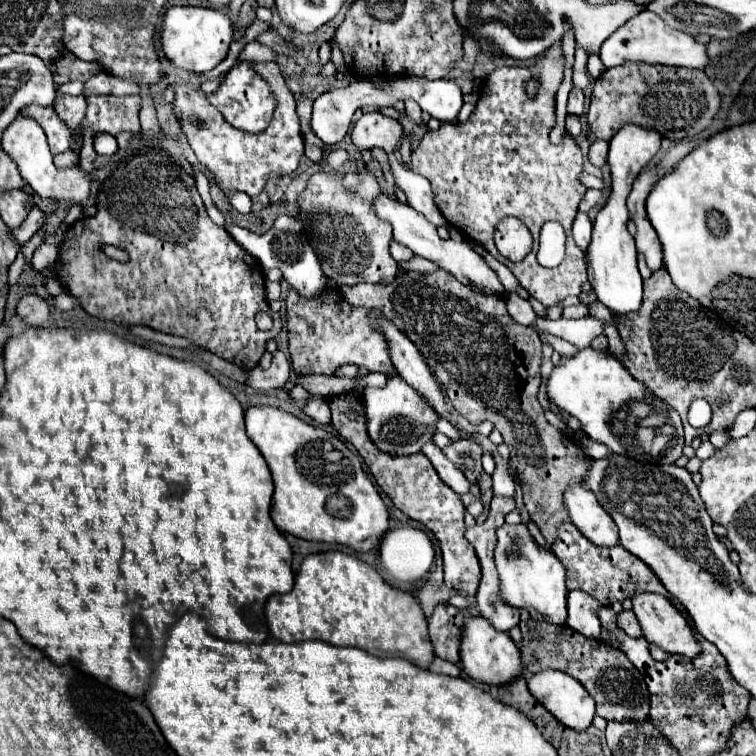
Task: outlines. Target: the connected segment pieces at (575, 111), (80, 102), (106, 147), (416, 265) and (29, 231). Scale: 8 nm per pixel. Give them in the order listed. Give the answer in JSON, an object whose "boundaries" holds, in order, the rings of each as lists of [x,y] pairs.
{"boundaries":[[[[574,89],[570,92],[567,103],[567,112],[569,114],[581,116],[585,113],[584,93],[580,89]]],[[[56,92],[54,110],[56,110],[56,114],[60,114],[60,118],[70,128],[78,128],[78,122],[82,120],[82,114],[86,112],[86,100],[84,100],[84,96],[66,96],[66,94],[62,96]]],[[[98,134],[98,138],[94,138],[94,150],[98,152],[98,154],[106,154],[106,156],[110,156],[110,154],[114,154],[116,152],[116,138],[114,136],[110,136],[110,134]]],[[[416,256],[410,264],[400,264],[400,270],[414,270],[414,272],[434,272],[438,270],[440,266],[436,262],[430,262],[422,256]]],[[[36,206],[30,210],[28,218],[18,226],[18,228],[12,228],[10,230],[10,236],[18,242],[18,244],[26,244],[40,228],[42,228],[42,222],[44,222],[44,214],[42,210],[38,210]]]]}

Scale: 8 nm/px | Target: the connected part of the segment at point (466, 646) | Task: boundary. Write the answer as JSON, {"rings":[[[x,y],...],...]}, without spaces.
{"rings":[[[466,614],[464,626],[462,626],[462,642],[460,642],[460,662],[464,672],[474,678],[476,682],[490,684],[490,686],[500,686],[500,682],[510,682],[514,674],[522,672],[522,662],[520,662],[520,650],[512,642],[508,634],[502,634],[490,626],[482,616],[476,614]]]}

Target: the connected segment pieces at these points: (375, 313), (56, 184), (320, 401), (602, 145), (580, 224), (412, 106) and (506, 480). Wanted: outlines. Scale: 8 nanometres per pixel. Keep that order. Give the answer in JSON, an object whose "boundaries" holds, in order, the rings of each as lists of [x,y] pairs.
{"boundaries":[[[[326,288],[316,298],[304,298],[296,290],[288,290],[286,296],[286,316],[288,316],[288,342],[292,348],[292,370],[298,376],[308,374],[332,374],[338,366],[356,364],[368,372],[380,372],[394,376],[396,368],[388,354],[388,342],[384,332],[376,330],[372,322],[382,318],[378,308],[350,306],[340,290]]],[[[20,114],[4,130],[2,148],[10,154],[10,158],[14,158],[14,162],[18,162],[18,170],[20,170],[20,176],[24,178],[24,182],[28,182],[42,198],[66,200],[66,202],[74,202],[74,204],[84,204],[88,200],[88,196],[90,196],[90,176],[80,166],[58,168],[54,164],[54,156],[48,148],[46,134],[34,120]]],[[[312,398],[306,406],[304,406],[304,412],[316,420],[318,424],[330,424],[332,420],[332,412],[330,412],[330,404],[326,404],[328,400],[324,398]]],[[[606,140],[592,142],[590,152],[588,152],[588,158],[590,158],[590,162],[594,166],[604,166],[606,164],[606,158],[608,158],[608,142]]],[[[578,212],[576,214],[576,220],[574,220],[574,226],[572,226],[572,234],[574,234],[574,242],[576,246],[586,252],[588,246],[590,246],[590,236],[592,236],[592,222],[586,214]]],[[[404,100],[404,104],[406,104],[406,114],[408,114],[408,118],[412,120],[412,122],[416,122],[416,124],[424,124],[422,122],[422,110],[420,110],[420,106],[414,102],[414,100]]],[[[494,452],[494,460],[496,460],[496,470],[492,474],[492,494],[498,494],[498,496],[514,496],[514,490],[516,490],[516,484],[508,472],[508,462],[500,458],[498,452]]]]}

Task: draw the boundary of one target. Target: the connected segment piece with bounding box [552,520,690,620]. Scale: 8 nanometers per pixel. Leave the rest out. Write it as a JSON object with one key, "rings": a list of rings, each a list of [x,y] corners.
{"rings":[[[564,520],[558,526],[558,536],[552,542],[552,552],[556,554],[558,560],[562,560],[564,568],[566,568],[568,590],[584,590],[590,596],[598,598],[604,606],[610,606],[612,602],[622,602],[624,598],[632,598],[634,592],[642,592],[642,590],[656,592],[656,594],[666,596],[690,620],[684,606],[678,600],[674,600],[672,594],[668,594],[668,590],[658,580],[658,576],[640,558],[630,554],[622,544],[610,546],[610,548],[596,546],[570,520]]]}

